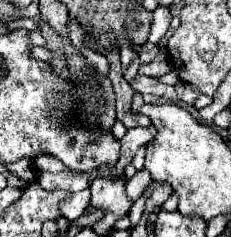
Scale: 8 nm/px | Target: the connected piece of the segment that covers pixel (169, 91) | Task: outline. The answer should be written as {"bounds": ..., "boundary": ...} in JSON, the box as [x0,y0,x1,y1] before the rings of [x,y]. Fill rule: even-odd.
{"bounds":[131,74,179,104],"boundary":[[[135,74],[133,82],[131,82],[131,88],[135,92],[141,92],[141,94],[155,94],[155,96],[165,96],[167,100],[179,104],[179,96],[175,92],[173,86],[167,86],[167,84],[161,84],[157,82],[155,78],[151,76],[141,76],[141,74]]]}

